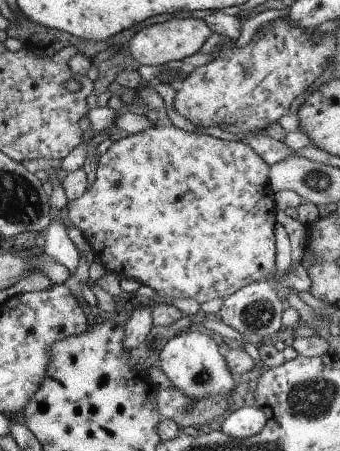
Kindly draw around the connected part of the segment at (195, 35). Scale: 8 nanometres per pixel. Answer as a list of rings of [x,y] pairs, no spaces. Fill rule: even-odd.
[[[171,18],[162,23],[148,25],[129,38],[128,55],[140,65],[164,65],[169,61],[178,61],[199,52],[211,34],[212,31],[210,27],[206,27],[203,18]]]

